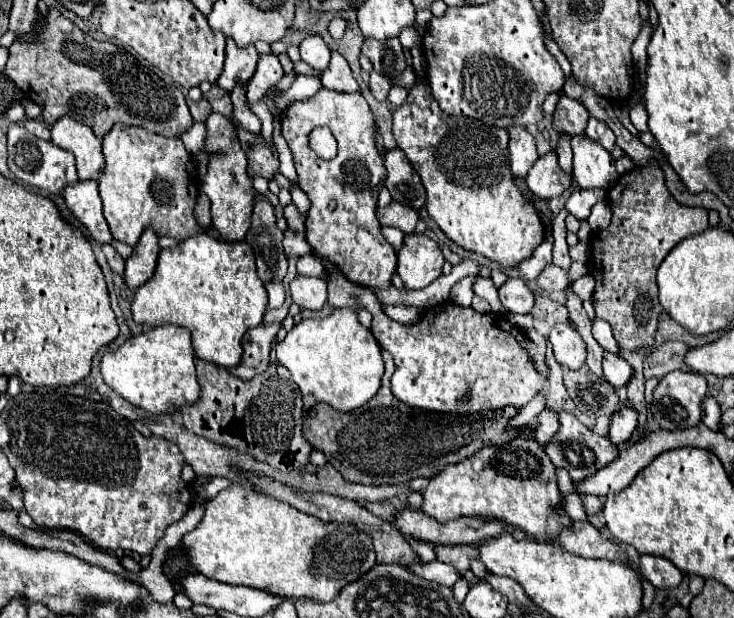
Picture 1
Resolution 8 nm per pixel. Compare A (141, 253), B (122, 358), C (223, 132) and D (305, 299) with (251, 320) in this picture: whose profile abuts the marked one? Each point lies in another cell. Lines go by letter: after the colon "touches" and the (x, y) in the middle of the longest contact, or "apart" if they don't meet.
A: touches (152, 273)
B: touches (179, 326)
C: touches (231, 243)
D: apart

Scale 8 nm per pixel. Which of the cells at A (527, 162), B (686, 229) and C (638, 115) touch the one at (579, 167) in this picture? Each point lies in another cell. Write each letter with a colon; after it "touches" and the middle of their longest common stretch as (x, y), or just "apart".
A: apart
B: touches (614, 183)
C: apart

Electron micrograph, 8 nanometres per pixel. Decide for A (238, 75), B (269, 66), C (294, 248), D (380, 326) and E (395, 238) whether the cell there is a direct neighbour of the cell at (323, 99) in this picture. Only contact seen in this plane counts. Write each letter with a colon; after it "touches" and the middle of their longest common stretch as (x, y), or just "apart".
A: apart
B: apart
C: touches (307, 243)
D: touches (351, 280)
E: touches (387, 240)

